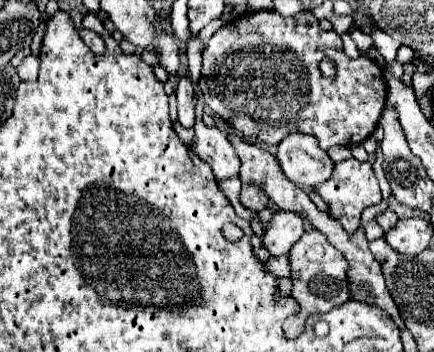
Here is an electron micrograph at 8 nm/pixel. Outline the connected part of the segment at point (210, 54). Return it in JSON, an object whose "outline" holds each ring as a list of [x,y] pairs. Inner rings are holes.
{"outline":[[[275,10],[243,14],[213,34],[203,50],[199,92],[205,104],[243,136],[277,146],[287,134],[305,132],[315,136],[323,150],[329,150],[331,146],[361,144],[375,130],[387,100],[383,70],[367,54],[349,58],[343,50],[341,36],[335,30],[321,30],[311,12],[283,18]],[[323,58],[335,60],[335,78],[325,78],[319,72],[319,62]]]}

